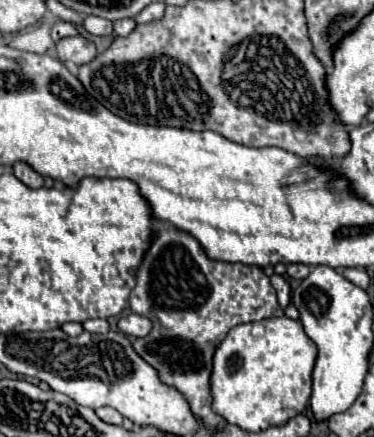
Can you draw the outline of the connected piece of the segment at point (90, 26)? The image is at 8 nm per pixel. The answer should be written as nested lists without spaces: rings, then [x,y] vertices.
[[[86,17],[84,21],[84,29],[92,35],[112,35],[114,33],[114,23],[108,21],[108,19],[102,19],[102,17]]]

